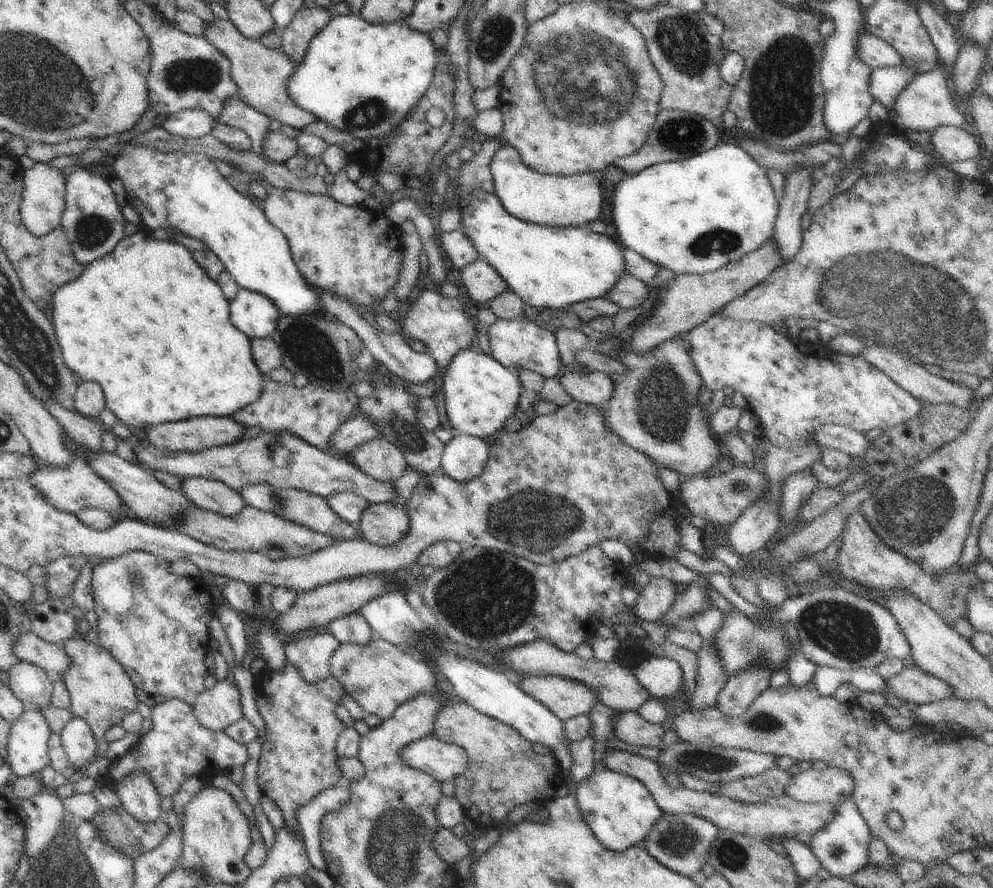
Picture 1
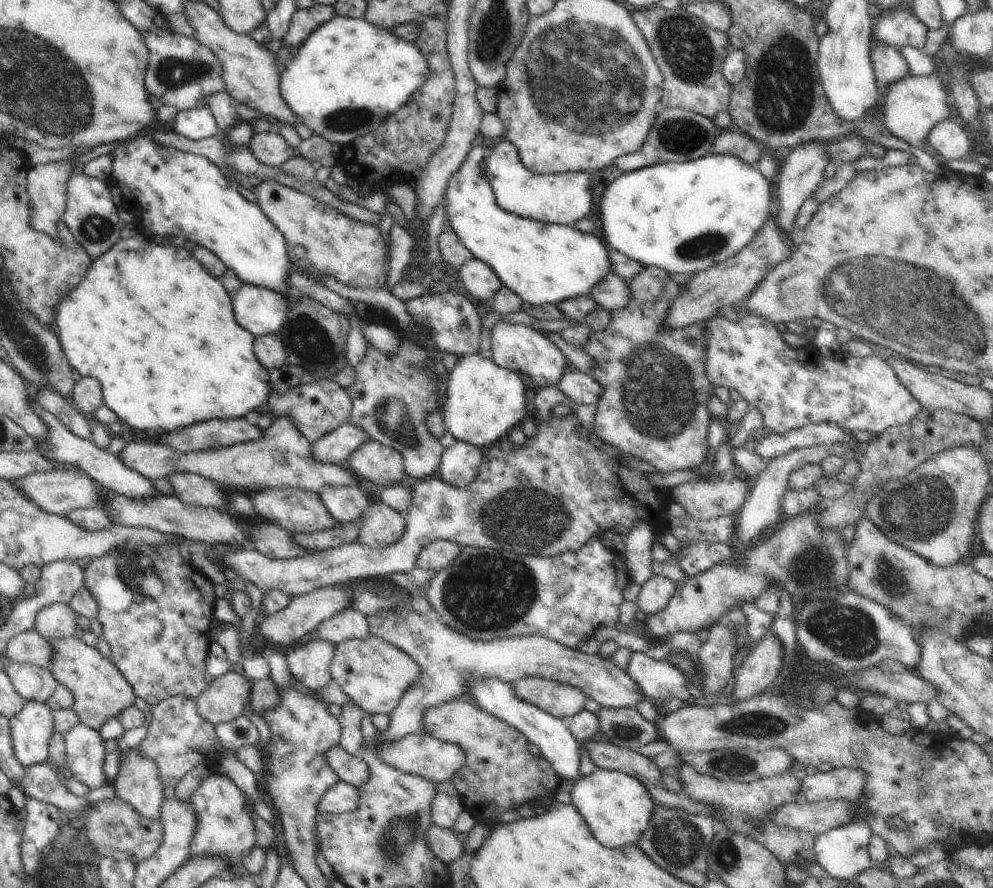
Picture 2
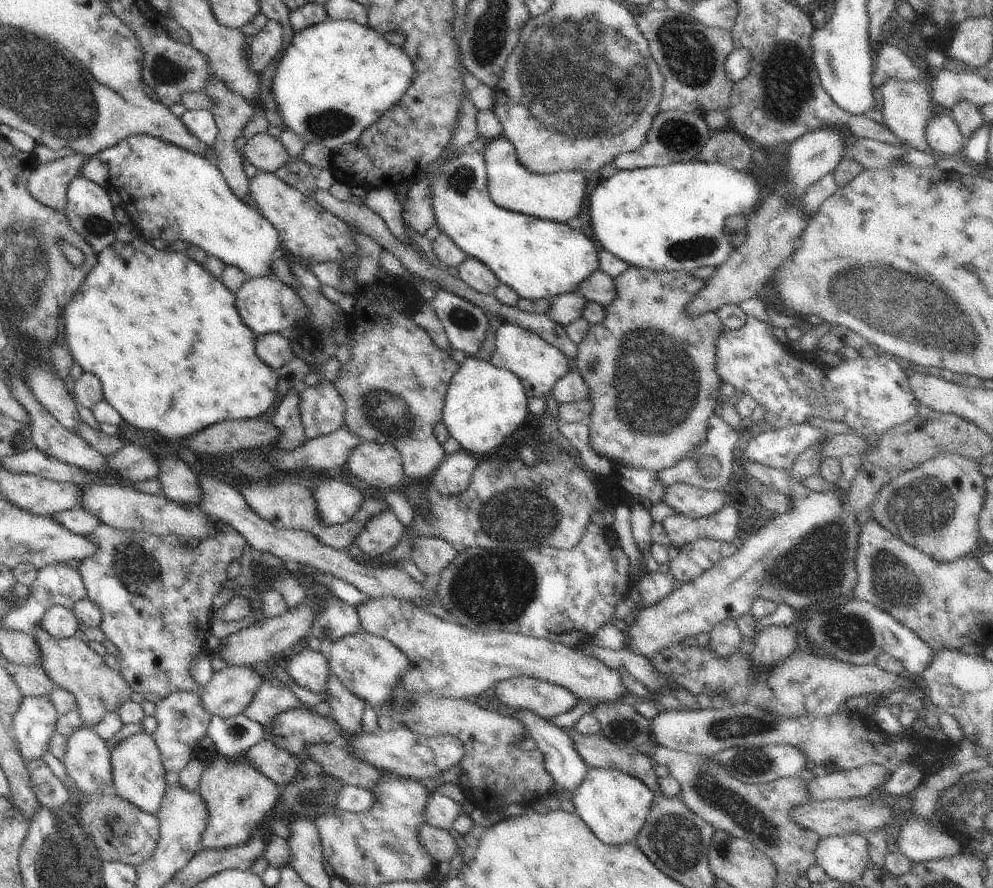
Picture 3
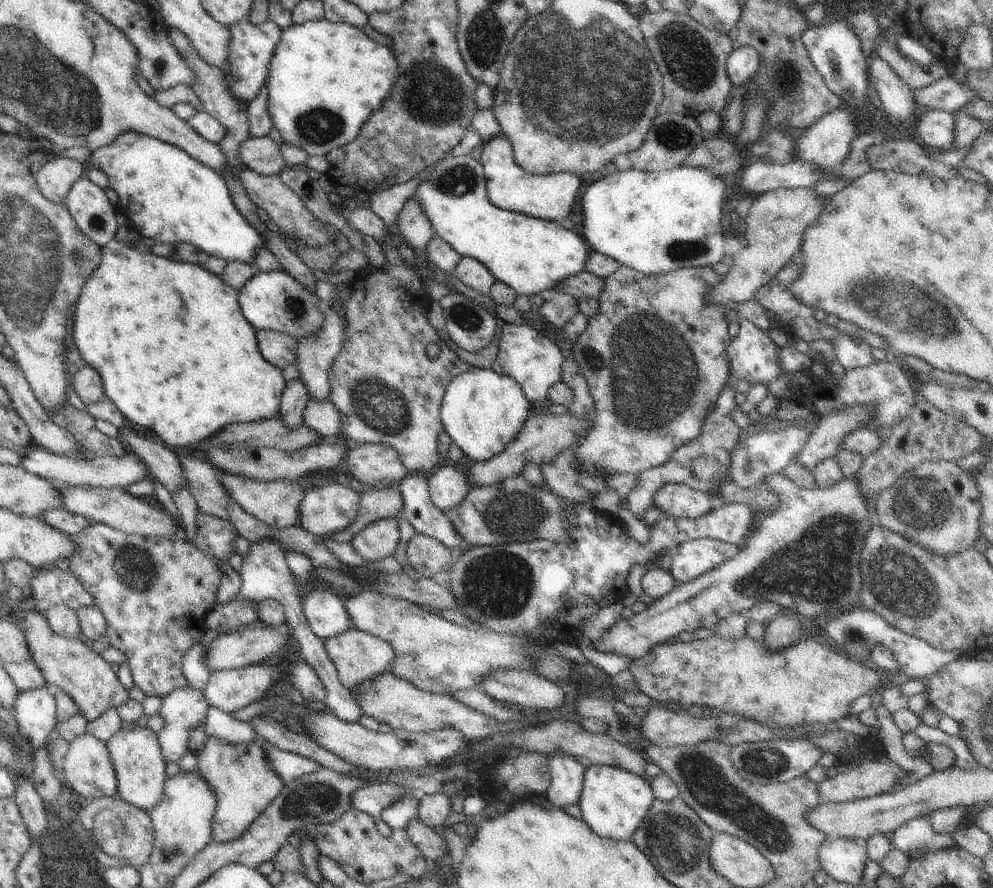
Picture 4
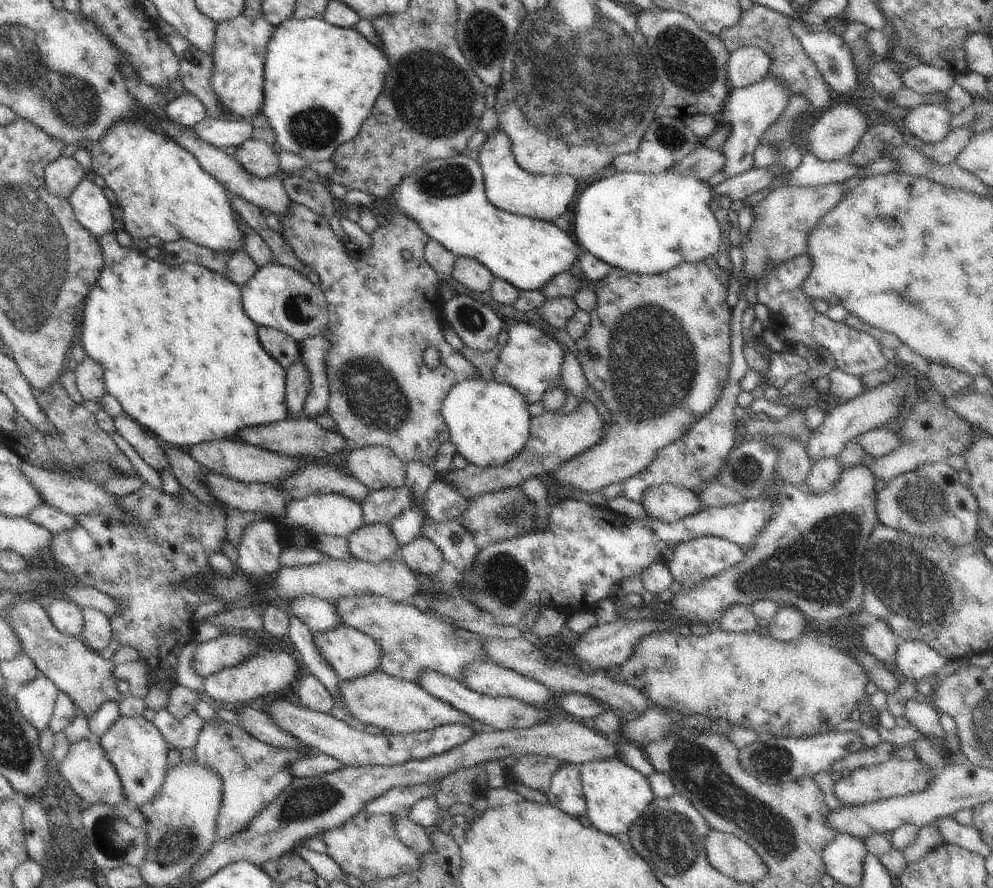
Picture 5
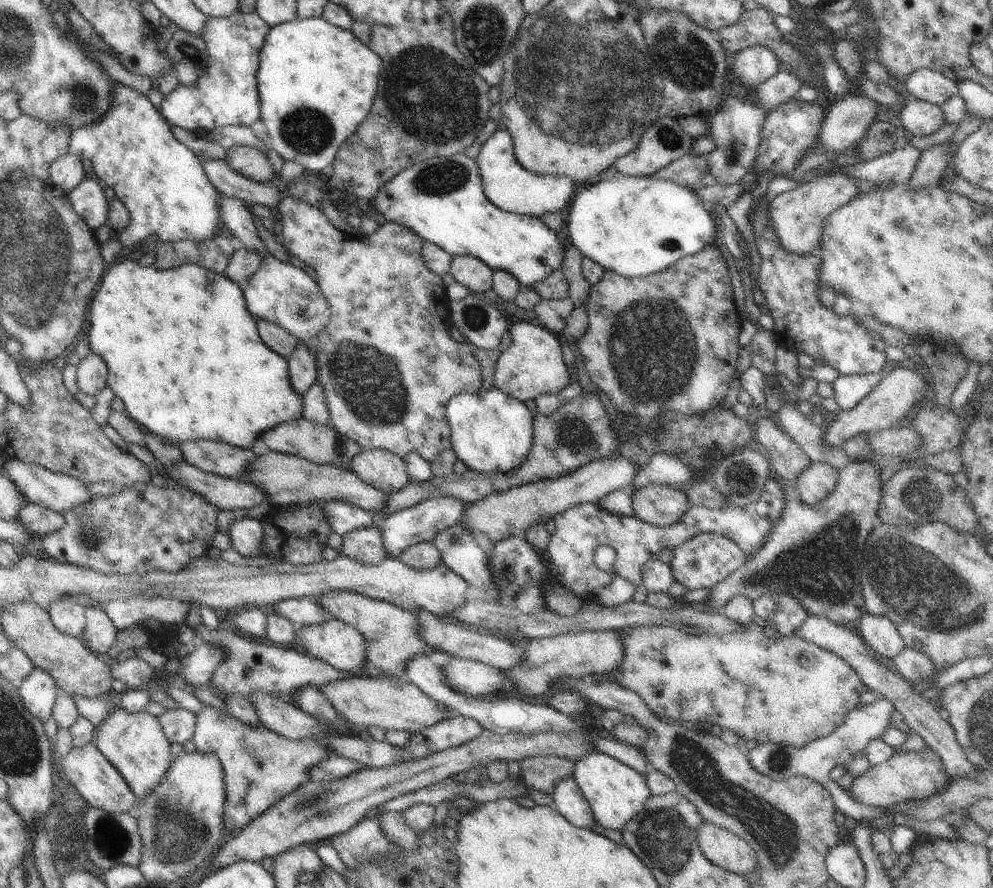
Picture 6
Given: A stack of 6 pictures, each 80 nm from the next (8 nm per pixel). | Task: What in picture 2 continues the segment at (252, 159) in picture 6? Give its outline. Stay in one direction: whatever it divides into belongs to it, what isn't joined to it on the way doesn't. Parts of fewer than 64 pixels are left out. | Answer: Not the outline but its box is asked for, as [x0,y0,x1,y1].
[247,131,297,167]

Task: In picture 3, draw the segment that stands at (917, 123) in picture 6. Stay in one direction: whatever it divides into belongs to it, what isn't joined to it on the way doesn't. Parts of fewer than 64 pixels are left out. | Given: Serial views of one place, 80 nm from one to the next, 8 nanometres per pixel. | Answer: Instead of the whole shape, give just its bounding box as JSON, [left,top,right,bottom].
[925,110,965,157]

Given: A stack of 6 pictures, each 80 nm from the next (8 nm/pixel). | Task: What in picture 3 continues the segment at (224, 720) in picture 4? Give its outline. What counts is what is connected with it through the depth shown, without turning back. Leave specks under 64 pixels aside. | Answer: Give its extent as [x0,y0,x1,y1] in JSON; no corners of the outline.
[207,713,267,759]

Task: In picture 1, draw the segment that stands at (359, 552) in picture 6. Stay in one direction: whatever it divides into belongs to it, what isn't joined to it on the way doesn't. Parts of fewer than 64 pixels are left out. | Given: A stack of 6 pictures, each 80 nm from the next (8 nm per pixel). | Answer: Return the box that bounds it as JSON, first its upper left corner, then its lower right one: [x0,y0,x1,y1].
[358,503,409,547]

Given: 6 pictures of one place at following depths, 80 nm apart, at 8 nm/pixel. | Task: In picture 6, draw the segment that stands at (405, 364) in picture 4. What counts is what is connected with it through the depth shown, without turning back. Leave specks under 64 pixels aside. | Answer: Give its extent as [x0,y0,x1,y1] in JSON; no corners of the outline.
[280,194,483,462]

